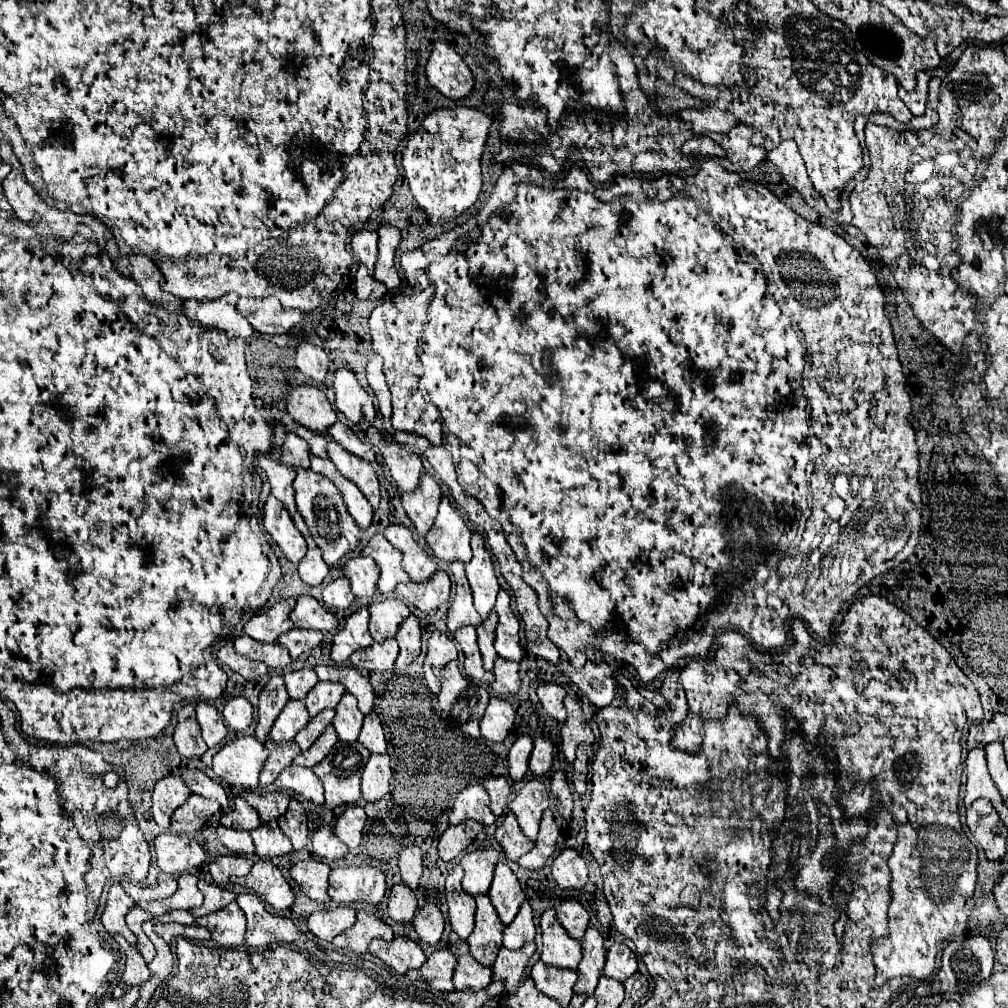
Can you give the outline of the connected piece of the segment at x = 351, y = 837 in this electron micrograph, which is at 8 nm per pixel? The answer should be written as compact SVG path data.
M349 805L337 817L333 831L343 843L347 843L351 849L355 849L361 843L361 833L363 833L365 821L367 821L367 815L365 815L363 807L361 805Z

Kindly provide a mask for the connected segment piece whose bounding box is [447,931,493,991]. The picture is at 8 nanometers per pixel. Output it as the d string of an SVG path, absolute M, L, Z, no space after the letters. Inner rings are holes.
M449 933L449 943L447 943L449 951L457 957L457 967L455 967L455 975L453 975L453 983L455 989L481 989L487 987L491 983L493 977L493 969L485 967L485 965L477 965L477 961L473 961L473 955L469 953L469 947L465 941L461 941L457 937L457 933Z

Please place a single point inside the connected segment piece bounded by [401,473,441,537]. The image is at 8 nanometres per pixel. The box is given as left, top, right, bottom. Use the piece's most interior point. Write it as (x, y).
(421, 505)

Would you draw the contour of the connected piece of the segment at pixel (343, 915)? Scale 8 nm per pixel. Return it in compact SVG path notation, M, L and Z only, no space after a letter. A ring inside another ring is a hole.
M335 907L321 909L309 915L307 927L319 941L333 941L339 933L347 931L355 925L355 909L351 907Z

